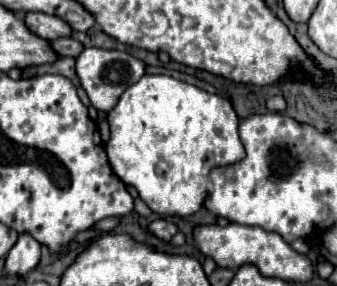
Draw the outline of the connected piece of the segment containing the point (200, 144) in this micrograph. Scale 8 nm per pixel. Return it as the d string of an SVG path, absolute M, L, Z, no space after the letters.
M145 74L139 82L129 86L121 94L117 106L107 114L107 122L111 138L105 144L105 152L113 172L124 183L131 184L141 200L159 216L183 218L199 212L205 206L205 196L209 196L209 172L221 168L221 164L235 164L245 158L245 148L237 132L239 116L233 106L221 96L167 74Z

